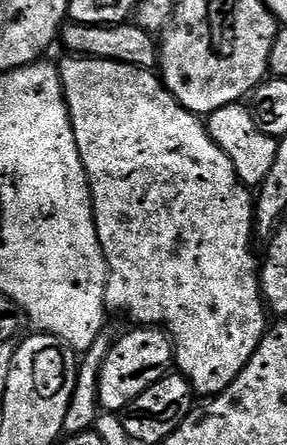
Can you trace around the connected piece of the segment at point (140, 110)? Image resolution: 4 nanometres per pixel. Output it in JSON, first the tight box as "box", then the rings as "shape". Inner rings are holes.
{"box":[57,54,268,397],"shape":[[[71,54],[70,59],[66,59],[63,63],[57,64],[58,72],[60,73],[60,81],[62,82],[62,92],[66,98],[66,108],[70,114],[70,124],[74,130],[76,137],[76,145],[80,149],[80,161],[86,170],[86,179],[90,183],[90,200],[94,202],[94,224],[96,225],[96,233],[98,240],[102,246],[102,252],[106,258],[106,305],[111,312],[123,311],[128,318],[131,319],[131,324],[141,325],[144,327],[157,327],[164,329],[166,334],[170,336],[174,344],[174,362],[177,374],[184,376],[190,387],[198,397],[213,397],[218,395],[224,389],[228,389],[228,385],[232,385],[232,381],[236,381],[236,377],[248,365],[248,361],[252,357],[252,353],[256,353],[256,349],[260,345],[260,341],[266,336],[268,330],[268,312],[262,301],[262,290],[258,284],[258,273],[260,263],[256,258],[256,251],[250,248],[250,242],[255,242],[256,236],[254,233],[254,201],[255,196],[252,194],[251,188],[240,181],[240,177],[236,173],[236,169],[232,169],[232,161],[228,161],[228,157],[224,157],[224,149],[220,149],[220,145],[216,145],[216,141],[212,141],[209,131],[206,130],[206,124],[199,116],[194,115],[188,109],[184,109],[177,101],[176,97],[172,97],[172,93],[164,84],[161,78],[153,70],[145,67],[137,67],[136,65],[128,65],[120,61],[108,61],[107,59],[89,59],[87,55]]]}

